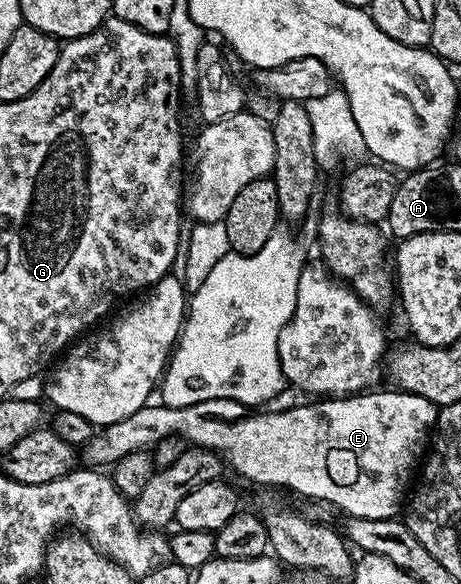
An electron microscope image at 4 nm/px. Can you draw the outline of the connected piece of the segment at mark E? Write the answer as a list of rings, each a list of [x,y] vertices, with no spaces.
[[[372,389],[361,392],[357,395],[328,397],[319,401],[314,401],[312,405],[300,405],[288,411],[266,411],[263,415],[246,415],[248,411],[247,404],[237,403],[231,399],[209,399],[208,401],[200,401],[196,405],[188,405],[187,407],[167,407],[165,405],[147,405],[141,407],[136,413],[132,413],[132,417],[124,417],[124,421],[116,421],[112,425],[101,428],[95,434],[94,438],[85,444],[86,459],[91,468],[106,469],[113,465],[116,461],[120,461],[120,457],[124,457],[133,451],[150,451],[160,441],[171,437],[177,437],[187,444],[195,447],[203,447],[209,451],[216,452],[223,464],[227,468],[230,467],[238,475],[243,475],[246,479],[251,479],[254,483],[267,483],[270,487],[288,487],[290,490],[304,495],[309,500],[326,500],[332,503],[337,510],[342,513],[348,513],[347,516],[355,519],[382,520],[395,518],[402,509],[402,500],[400,501],[411,477],[412,473],[419,466],[418,459],[424,449],[424,445],[428,443],[429,437],[437,424],[439,408],[434,403],[428,401],[427,398],[420,397],[419,394],[410,394],[407,391],[399,391],[397,389],[389,389],[390,391],[378,391]]]

